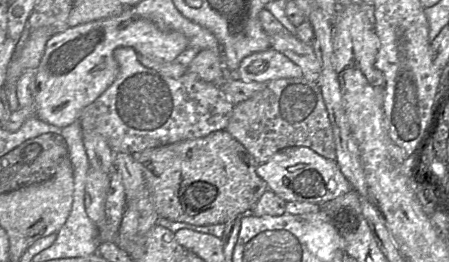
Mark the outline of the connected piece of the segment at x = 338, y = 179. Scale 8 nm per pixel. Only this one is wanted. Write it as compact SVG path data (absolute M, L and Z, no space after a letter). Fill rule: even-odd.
M291 146L276 152L266 162L258 164L256 173L270 190L286 202L322 205L352 189L335 160L327 159L305 146Z

